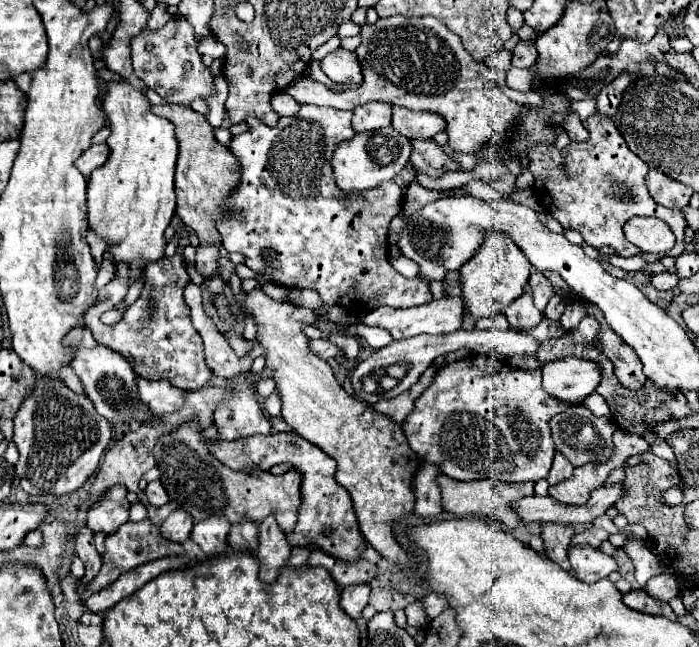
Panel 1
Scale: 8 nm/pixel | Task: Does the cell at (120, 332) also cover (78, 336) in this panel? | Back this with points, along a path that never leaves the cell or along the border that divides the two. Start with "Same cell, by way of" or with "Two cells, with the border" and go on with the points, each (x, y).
Two cells, with the border (84, 325), (93, 332), (95, 341), (126, 357), (135, 372)

